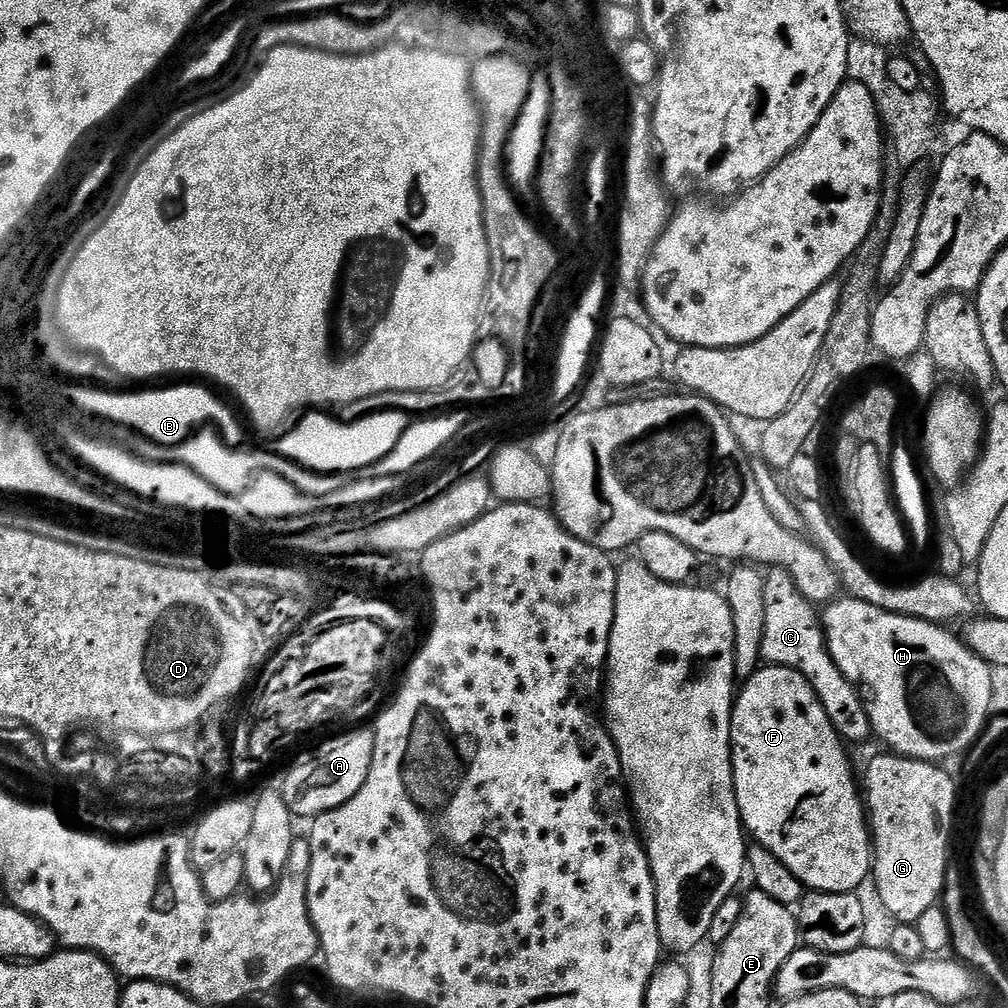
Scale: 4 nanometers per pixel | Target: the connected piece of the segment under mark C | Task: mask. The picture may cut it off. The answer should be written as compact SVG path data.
M773 567L765 575L764 585L766 634L762 637L761 661L768 666L789 668L802 674L802 678L810 682L814 694L822 702L841 740L849 745L866 743L868 736L873 735L872 723L868 720L868 713L864 711L859 691L840 673L840 667L833 662L832 656L828 653L824 626L817 609L809 600L802 598L802 594L796 589L796 583L792 581L791 574L786 570Z

